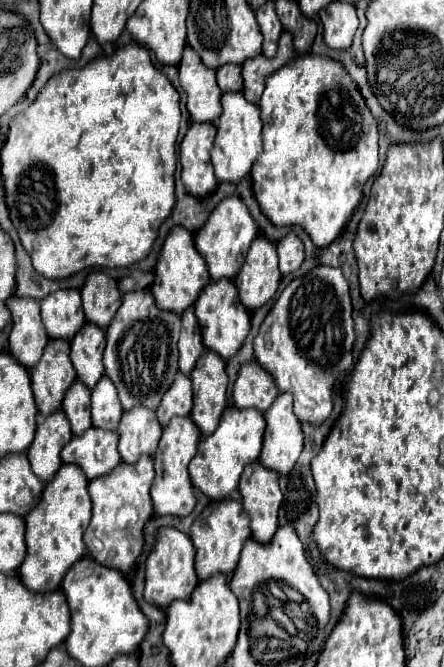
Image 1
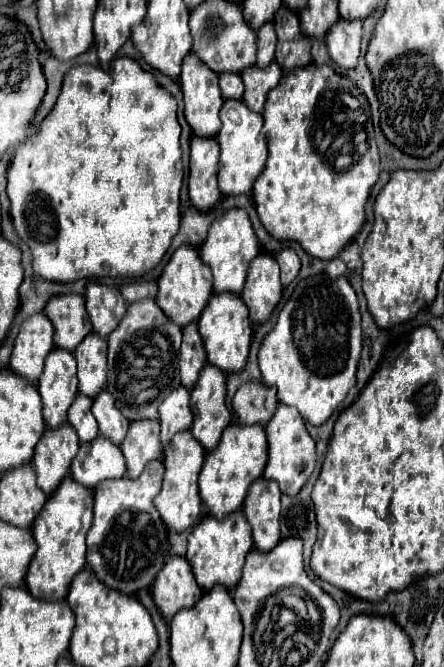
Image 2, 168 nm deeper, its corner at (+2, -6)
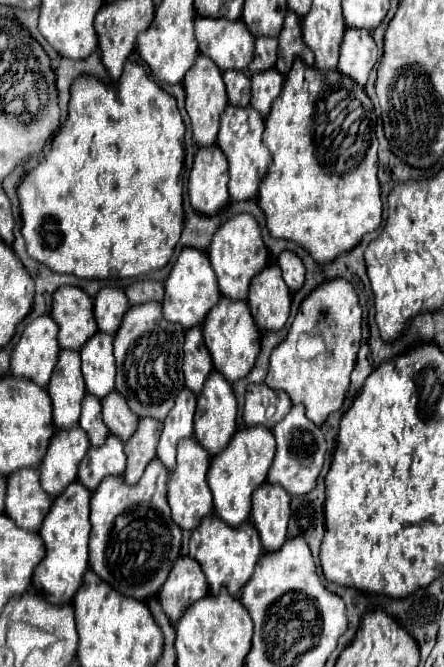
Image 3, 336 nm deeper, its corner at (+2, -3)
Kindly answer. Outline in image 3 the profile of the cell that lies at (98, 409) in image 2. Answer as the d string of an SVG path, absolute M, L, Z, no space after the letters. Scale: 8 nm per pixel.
M112 391L110 395L106 395L106 399L102 399L102 417L110 433L122 441L134 435L140 421L140 417L130 411L126 399L118 391Z

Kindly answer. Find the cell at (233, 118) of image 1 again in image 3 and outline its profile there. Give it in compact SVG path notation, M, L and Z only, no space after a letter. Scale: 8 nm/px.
M228 105L228 109L222 113L222 121L220 121L220 133L218 133L218 147L222 147L224 155L228 157L228 165L230 165L230 183L228 183L228 191L230 191L230 199L232 201L248 201L248 199L256 199L258 197L258 187L262 183L262 179L268 173L268 167L272 163L272 153L262 145L262 131L264 131L264 117L258 115L258 111L254 109L246 109L248 111L248 131L244 135L236 135L230 129L230 121L236 115L236 107Z

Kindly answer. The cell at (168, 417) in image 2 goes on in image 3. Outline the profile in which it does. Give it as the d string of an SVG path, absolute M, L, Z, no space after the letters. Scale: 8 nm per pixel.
M182 389L176 395L174 407L170 409L158 443L158 459L168 469L176 467L176 445L192 435L192 417L196 409L196 395L190 389Z

